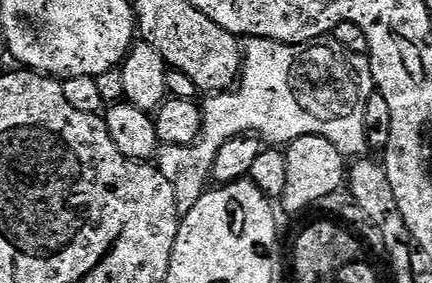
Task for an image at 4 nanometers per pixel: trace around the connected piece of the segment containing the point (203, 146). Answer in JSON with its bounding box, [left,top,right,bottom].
[155,37,283,214]

